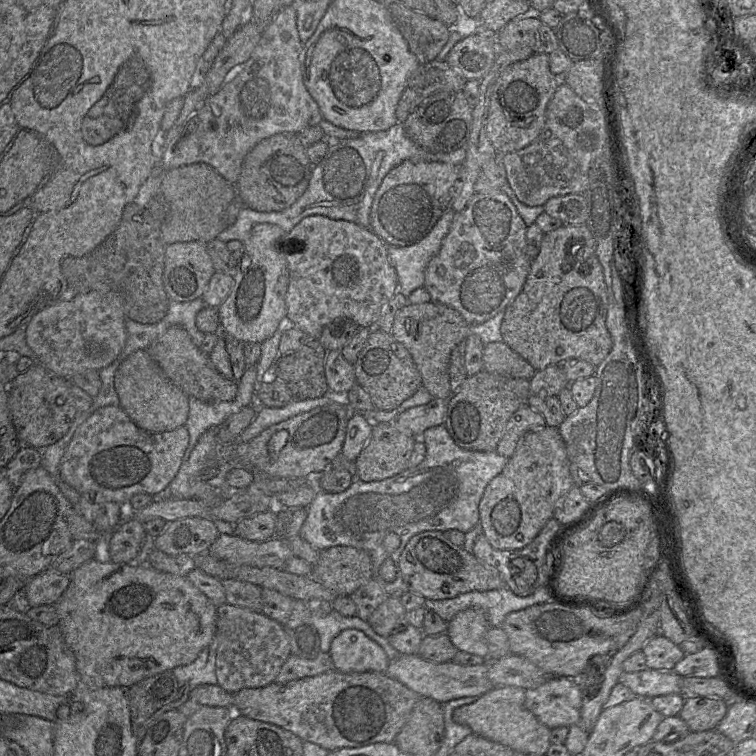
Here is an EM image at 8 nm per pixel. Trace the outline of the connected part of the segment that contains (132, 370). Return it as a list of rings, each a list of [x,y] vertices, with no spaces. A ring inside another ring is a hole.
[[[136,350],[125,358],[115,373],[114,387],[119,406],[139,428],[147,432],[166,432],[185,426],[189,397],[170,381],[147,350]]]

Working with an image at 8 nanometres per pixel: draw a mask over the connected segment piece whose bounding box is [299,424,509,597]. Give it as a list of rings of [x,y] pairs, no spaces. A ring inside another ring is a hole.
[[[443,424],[426,429],[420,439],[426,446],[426,455],[419,465],[379,481],[354,479],[350,487],[340,493],[318,490],[307,507],[308,515],[299,534],[319,551],[335,546],[351,546],[368,552],[372,562],[372,579],[380,584],[388,596],[400,597],[408,591],[399,568],[400,555],[408,541],[423,531],[459,530],[466,533],[473,529],[480,522],[478,507],[486,486],[503,470],[509,459],[496,450],[473,451],[459,447]],[[390,533],[400,537],[400,546],[394,551],[387,551],[383,546],[384,538]],[[387,558],[391,558],[396,565],[396,577],[392,582],[386,581],[380,572],[381,565]]]

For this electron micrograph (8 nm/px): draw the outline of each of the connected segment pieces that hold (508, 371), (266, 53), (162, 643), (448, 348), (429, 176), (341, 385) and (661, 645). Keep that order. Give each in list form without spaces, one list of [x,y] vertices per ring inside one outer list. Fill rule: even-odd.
[[[491,342],[483,347],[483,370],[513,378],[531,379],[535,369],[504,342]]]
[[[291,5],[279,10],[249,60],[260,64],[260,69],[254,71],[253,64],[239,67],[217,93],[206,98],[190,117],[187,131],[173,152],[162,159],[165,170],[207,163],[235,184],[246,155],[259,141],[278,133],[297,134],[321,122],[318,104],[303,82],[304,45],[297,30],[296,10]]]
[[[102,555],[81,565],[69,577],[70,583],[55,608],[58,627],[75,656],[81,686],[128,689],[146,678],[192,663],[213,641],[217,606],[186,575],[160,572],[148,565],[115,563]]]
[[[433,301],[407,303],[396,313],[390,333],[410,353],[421,377],[421,386],[433,398],[448,400],[452,394],[449,383],[450,355],[454,347],[470,334],[469,324],[460,313]]]
[[[407,160],[384,177],[370,213],[370,230],[387,246],[411,246],[421,241],[440,217],[452,209],[459,190],[459,167],[437,161]]]
[[[339,350],[327,352],[325,376],[330,392],[336,395],[346,395],[356,383],[354,365],[349,363]]]
[[[661,634],[648,640],[641,651],[645,656],[647,668],[652,670],[673,670],[685,656],[679,645]]]

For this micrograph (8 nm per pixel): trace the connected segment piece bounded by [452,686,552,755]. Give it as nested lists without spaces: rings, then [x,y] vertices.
[[[495,686],[479,696],[475,702],[462,705],[453,711],[455,723],[468,726],[473,734],[500,743],[523,754],[546,755],[551,743],[551,729],[542,724],[526,707],[526,689]]]

